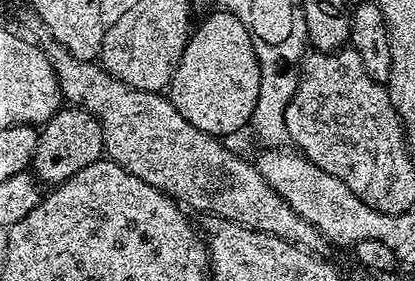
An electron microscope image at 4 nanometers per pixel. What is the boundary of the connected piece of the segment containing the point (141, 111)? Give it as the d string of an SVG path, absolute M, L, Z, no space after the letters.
M51 40L45 42L42 49L54 68L63 101L73 107L87 110L89 114L93 114L99 120L104 137L104 154L111 161L126 168L126 172L138 176L138 180L146 180L146 184L158 188L173 202L189 211L201 210L204 216L225 218L228 222L236 222L251 230L278 236L317 256L325 253L326 239L314 228L314 224L302 220L302 216L298 216L298 212L294 212L294 208L290 208L290 204L286 204L274 192L274 188L270 188L270 184L251 161L247 162L246 159L239 158L230 147L223 146L220 143L223 141L217 135L207 134L194 128L194 124L190 124L186 120L186 116L182 116L182 112L178 112L171 97L164 95L163 98L162 95L155 94L155 92L160 93L155 89L152 89L153 91L139 90L136 86L127 86L122 79L107 74L100 67L99 61L78 60L76 56L70 56L70 52L66 52L66 48L62 48L62 44Z

